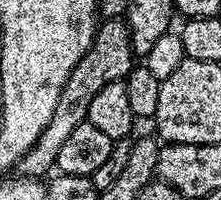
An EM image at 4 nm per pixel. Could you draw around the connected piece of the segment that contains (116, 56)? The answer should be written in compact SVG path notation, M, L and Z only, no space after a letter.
M103 19L95 27L93 44L76 62L76 66L64 82L48 126L44 126L37 142L22 155L16 165L17 171L22 171L19 173L26 178L45 177L45 172L57 165L60 146L64 146L64 138L68 138L68 134L72 134L72 130L76 130L76 126L80 126L86 120L88 106L92 106L92 98L96 98L96 94L100 94L100 90L104 90L106 84L117 80L125 81L135 64L136 57L132 51L130 30L125 19Z

